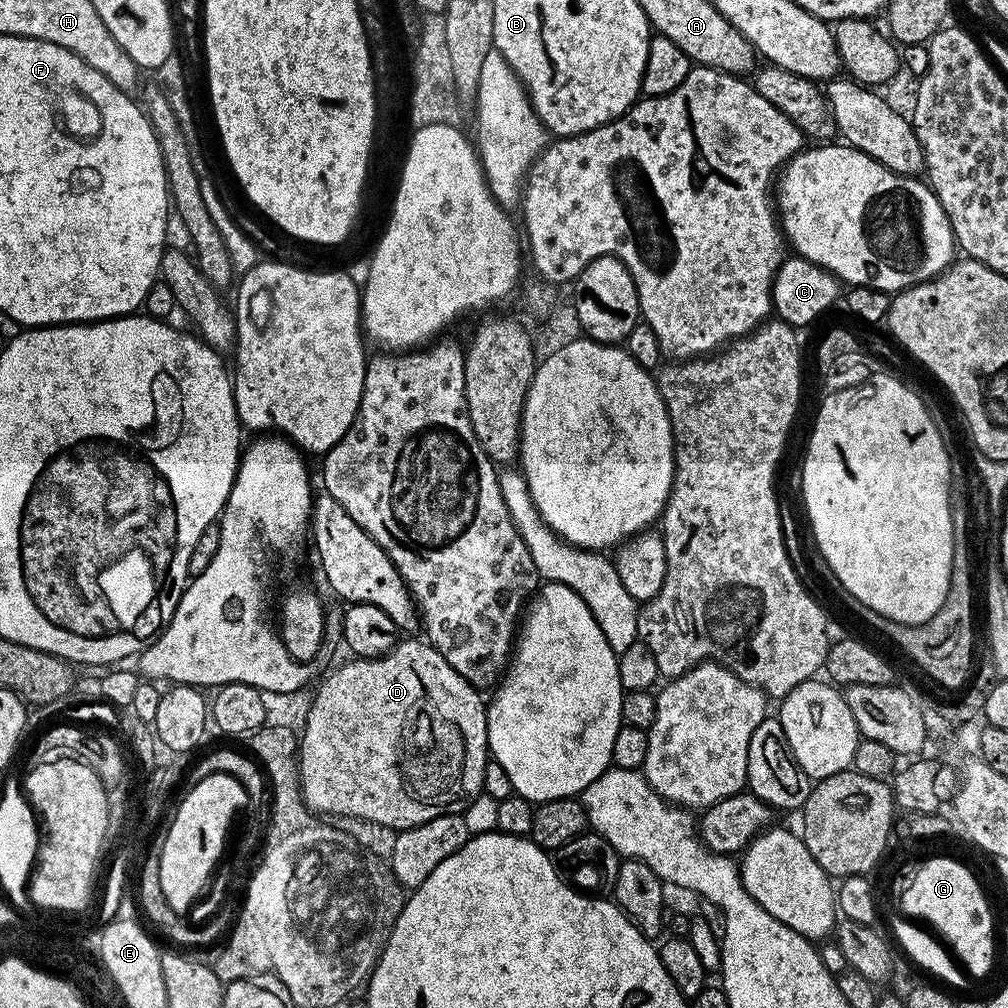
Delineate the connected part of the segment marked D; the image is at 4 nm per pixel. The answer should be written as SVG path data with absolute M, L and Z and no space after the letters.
M404 638L396 644L396 646L389 650L384 656L374 657L372 659L353 658L347 663L333 667L332 673L325 678L320 684L320 689L315 689L312 705L305 718L302 731L299 733L299 781L300 794L303 797L304 803L313 813L329 812L332 816L349 816L352 820L365 820L368 824L381 824L384 828L392 828L394 832L401 832L406 829L412 829L414 826L424 825L428 821L432 821L436 817L459 815L468 808L470 802L478 795L483 793L484 775L490 763L490 753L488 751L488 710L486 707L486 700L483 700L481 693L470 682L466 682L466 678L462 678L462 674L458 674L458 670L454 670L454 666L450 666L450 662L446 662L446 658L442 658L442 654L438 654L438 650L432 647L431 644L425 642L423 639L412 640L416 638Z

